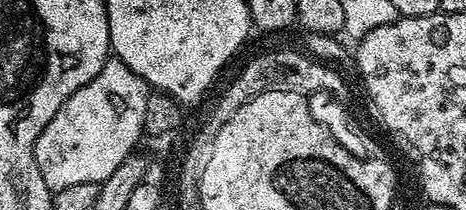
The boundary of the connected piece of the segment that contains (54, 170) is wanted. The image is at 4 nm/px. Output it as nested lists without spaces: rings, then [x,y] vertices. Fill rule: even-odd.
[[[115,58],[108,59],[100,73],[90,82],[86,82],[86,86],[74,90],[74,94],[66,98],[58,114],[50,118],[46,130],[42,130],[36,143],[38,170],[48,189],[55,194],[66,190],[66,186],[82,186],[82,182],[101,185],[106,178],[110,178],[110,174],[114,174],[114,170],[122,166],[125,158],[133,155],[135,148],[132,147],[139,142],[140,138],[142,139],[143,114],[146,113],[149,93],[149,85],[145,84],[141,76],[134,74],[134,70],[130,70]]]

